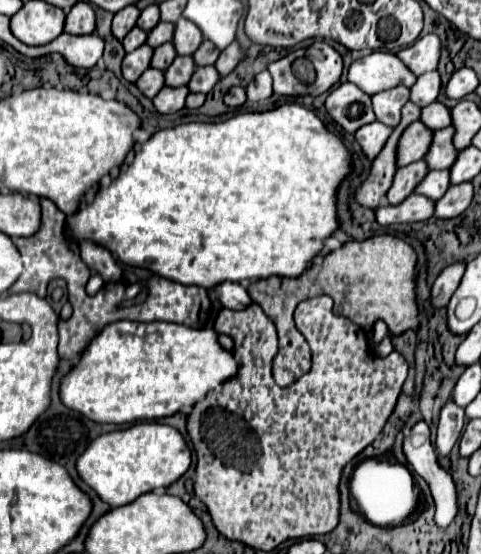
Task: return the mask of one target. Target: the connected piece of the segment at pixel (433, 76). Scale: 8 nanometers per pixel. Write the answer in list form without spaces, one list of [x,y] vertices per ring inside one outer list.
[[[437,70],[425,72],[419,76],[415,86],[411,88],[411,100],[419,106],[429,106],[441,94],[441,74]]]

